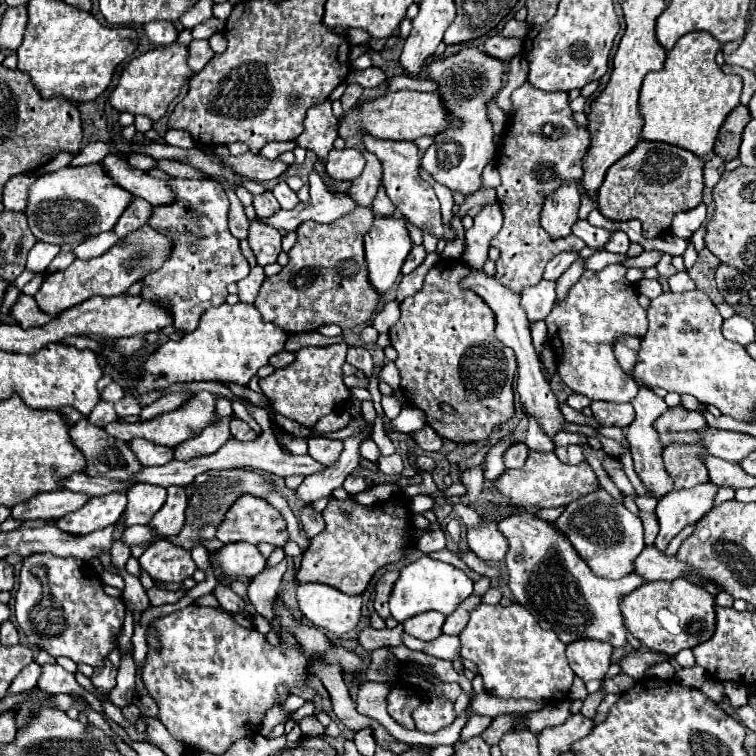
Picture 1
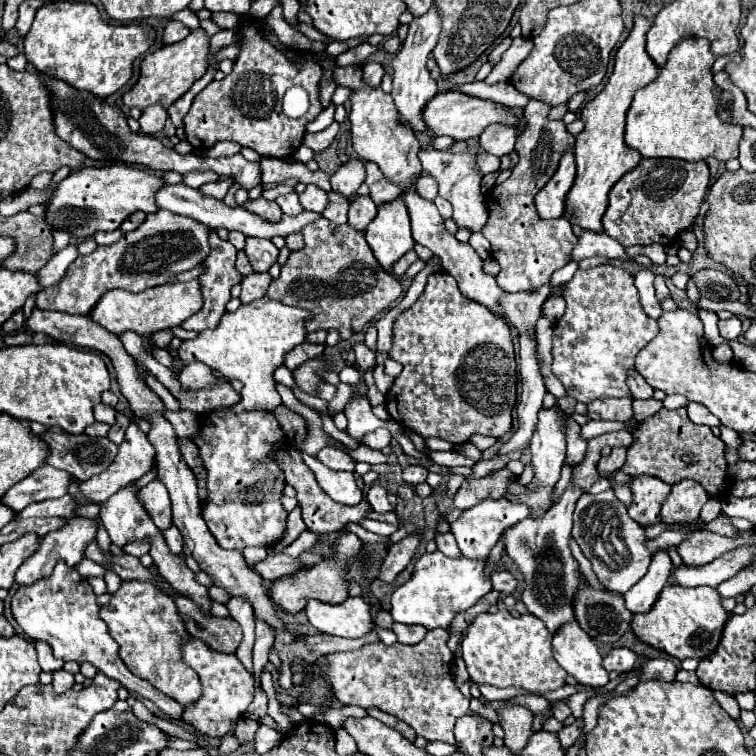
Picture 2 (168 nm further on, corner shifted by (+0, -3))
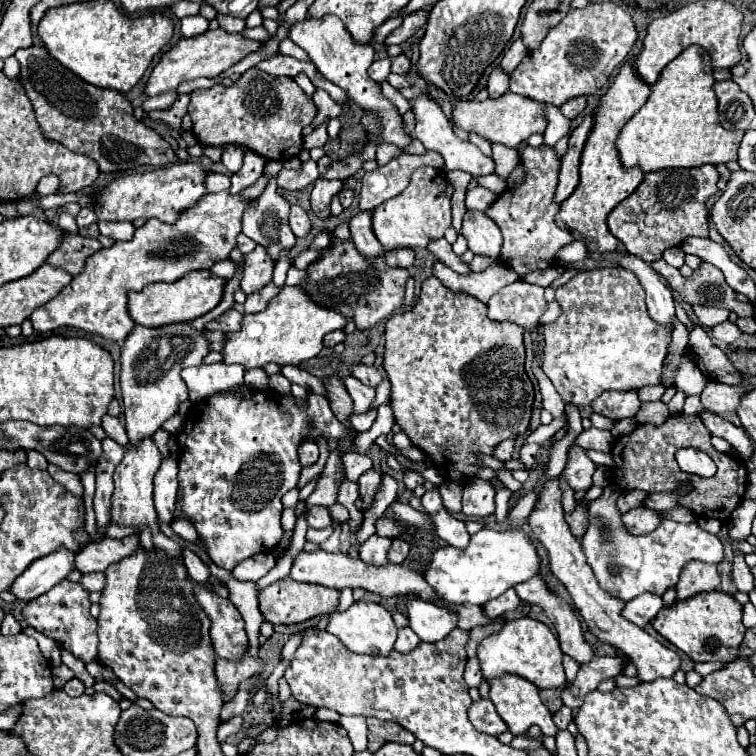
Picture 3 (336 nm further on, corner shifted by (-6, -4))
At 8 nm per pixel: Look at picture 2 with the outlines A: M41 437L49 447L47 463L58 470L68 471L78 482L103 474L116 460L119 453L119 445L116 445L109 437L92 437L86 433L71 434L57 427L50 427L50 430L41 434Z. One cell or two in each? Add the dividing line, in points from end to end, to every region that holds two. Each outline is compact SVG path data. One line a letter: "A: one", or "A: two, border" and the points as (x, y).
A: one

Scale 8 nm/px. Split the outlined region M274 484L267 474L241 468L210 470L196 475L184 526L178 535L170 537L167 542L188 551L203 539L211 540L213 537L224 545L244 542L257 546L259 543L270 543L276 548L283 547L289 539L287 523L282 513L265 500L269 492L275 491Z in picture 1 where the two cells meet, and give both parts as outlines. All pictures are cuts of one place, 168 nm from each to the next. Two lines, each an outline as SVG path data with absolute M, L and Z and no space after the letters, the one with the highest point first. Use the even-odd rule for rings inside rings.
M241 468L210 470L196 475L193 480L193 494L185 513L184 526L178 535L170 537L167 542L191 551L192 547L201 543L203 539L211 540L215 537L216 529L224 519L224 514L242 494L255 495L265 499L269 492L275 491L274 484L267 474L261 474L255 470L245 471Z
M242 494L224 514L224 519L222 519L218 529L216 529L215 537L224 545L244 542L258 546L259 543L270 543L276 548L281 548L289 539L286 524L282 513L272 507L272 505L269 505L265 499L255 495Z

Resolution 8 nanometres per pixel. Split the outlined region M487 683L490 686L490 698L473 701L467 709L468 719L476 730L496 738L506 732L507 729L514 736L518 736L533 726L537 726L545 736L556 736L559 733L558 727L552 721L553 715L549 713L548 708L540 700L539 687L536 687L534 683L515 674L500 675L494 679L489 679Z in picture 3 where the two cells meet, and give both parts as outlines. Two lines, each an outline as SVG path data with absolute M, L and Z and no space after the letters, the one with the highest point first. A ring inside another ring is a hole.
M515 674L500 675L494 679L489 679L487 683L490 686L490 701L494 703L496 712L514 736L527 732L529 727L533 726L537 726L545 736L556 736L559 733L558 727L552 721L553 715L549 713L548 708L540 700L539 687L536 687L534 683Z
M490 698L473 701L467 709L467 715L471 725L486 735L492 735L497 738L508 729L506 723L496 712L496 707L490 701Z

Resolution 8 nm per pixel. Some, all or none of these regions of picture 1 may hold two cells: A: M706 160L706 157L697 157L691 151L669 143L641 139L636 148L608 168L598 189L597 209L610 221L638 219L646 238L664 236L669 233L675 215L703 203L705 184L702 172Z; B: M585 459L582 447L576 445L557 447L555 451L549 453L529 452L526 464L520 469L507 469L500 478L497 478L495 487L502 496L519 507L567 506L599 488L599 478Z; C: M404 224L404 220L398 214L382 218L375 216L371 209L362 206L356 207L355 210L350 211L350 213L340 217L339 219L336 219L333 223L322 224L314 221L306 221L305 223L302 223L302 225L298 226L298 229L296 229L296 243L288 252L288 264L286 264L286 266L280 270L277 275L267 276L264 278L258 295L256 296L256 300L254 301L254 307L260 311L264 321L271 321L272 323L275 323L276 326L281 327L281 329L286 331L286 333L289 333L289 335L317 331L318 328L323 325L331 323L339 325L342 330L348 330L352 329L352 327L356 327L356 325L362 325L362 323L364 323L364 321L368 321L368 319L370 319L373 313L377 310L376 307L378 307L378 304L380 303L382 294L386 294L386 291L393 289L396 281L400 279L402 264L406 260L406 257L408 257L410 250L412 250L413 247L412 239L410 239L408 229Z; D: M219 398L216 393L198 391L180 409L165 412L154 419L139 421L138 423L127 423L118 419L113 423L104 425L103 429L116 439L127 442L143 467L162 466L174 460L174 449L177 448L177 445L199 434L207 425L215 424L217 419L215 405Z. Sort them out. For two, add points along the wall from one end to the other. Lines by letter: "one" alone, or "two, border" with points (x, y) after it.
A: one
B: two, border (555, 451), (555, 454), (568, 464), (579, 463), (584, 460)
C: two, border (375, 216), (369, 229), (363, 235), (364, 261), (368, 271), (368, 282), (381, 294)
D: two, border (127, 442), (131, 438), (139, 436), (156, 444), (170, 446), (173, 449)

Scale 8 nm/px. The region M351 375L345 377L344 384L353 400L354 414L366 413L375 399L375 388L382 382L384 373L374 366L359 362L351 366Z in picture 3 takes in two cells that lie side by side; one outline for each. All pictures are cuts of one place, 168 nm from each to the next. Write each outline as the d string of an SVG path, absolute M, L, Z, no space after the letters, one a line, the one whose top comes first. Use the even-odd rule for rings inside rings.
M358 362L353 364L351 369L351 375L357 377L359 381L362 381L367 386L378 388L379 383L383 380L384 373L374 366L362 365Z
M345 377L344 384L353 400L354 414L366 413L372 407L375 399L375 388L365 385L357 377Z

